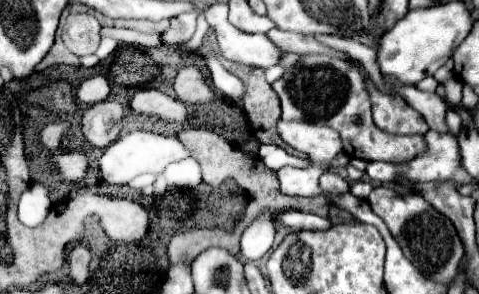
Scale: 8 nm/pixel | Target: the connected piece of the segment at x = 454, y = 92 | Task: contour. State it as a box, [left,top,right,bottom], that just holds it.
[441,79,461,105]

